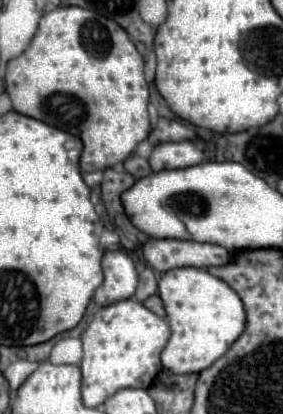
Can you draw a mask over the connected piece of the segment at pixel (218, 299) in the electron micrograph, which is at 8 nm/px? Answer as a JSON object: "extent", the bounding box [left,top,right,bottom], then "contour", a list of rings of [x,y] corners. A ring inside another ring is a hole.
{"extent":[158,269,246,375],"contour":[[[170,269],[160,277],[158,289],[172,329],[170,341],[162,351],[162,365],[176,375],[200,373],[210,367],[230,349],[246,327],[246,313],[240,297],[230,285],[210,275],[206,269]]]}

